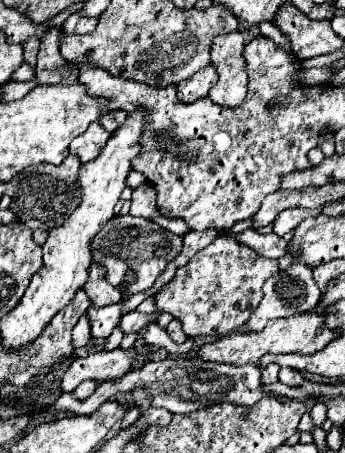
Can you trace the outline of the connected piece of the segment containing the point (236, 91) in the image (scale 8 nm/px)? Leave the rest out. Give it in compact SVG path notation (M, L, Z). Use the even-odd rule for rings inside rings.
M240 31L218 35L212 41L212 65L218 71L218 83L210 89L208 97L220 107L234 109L242 105L246 95L246 61L242 57L244 37Z

